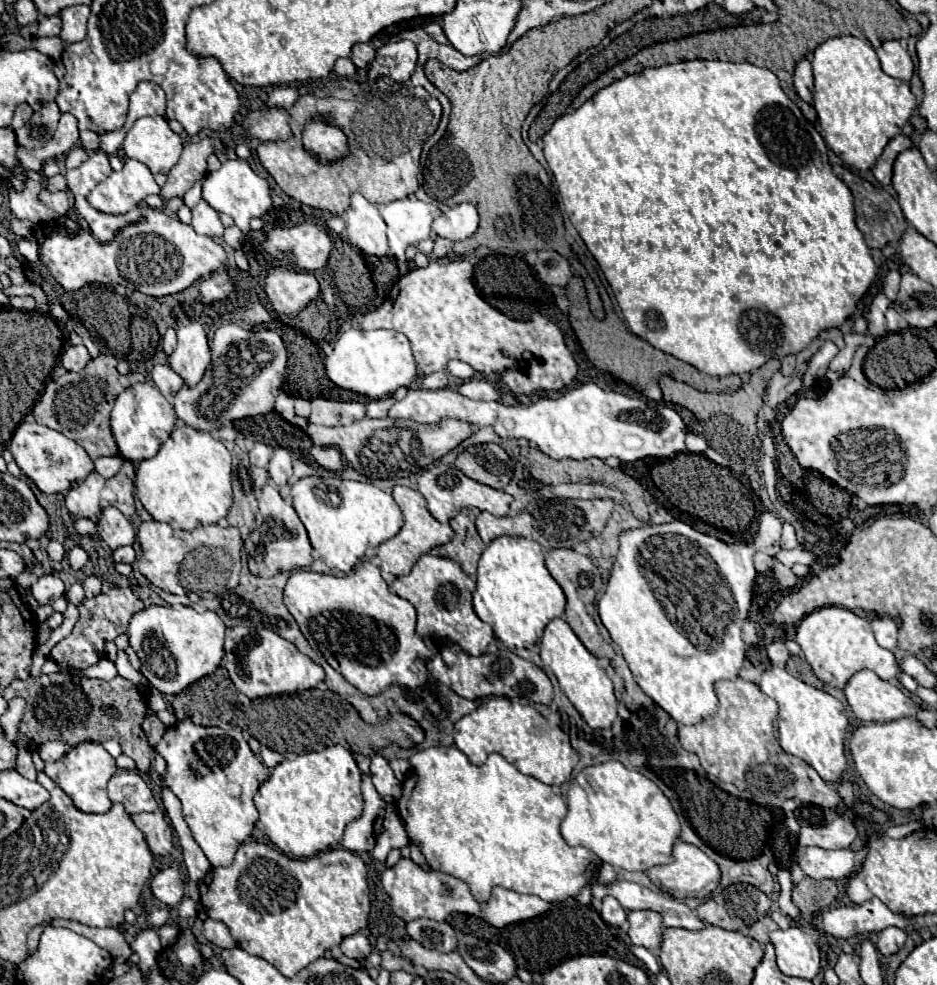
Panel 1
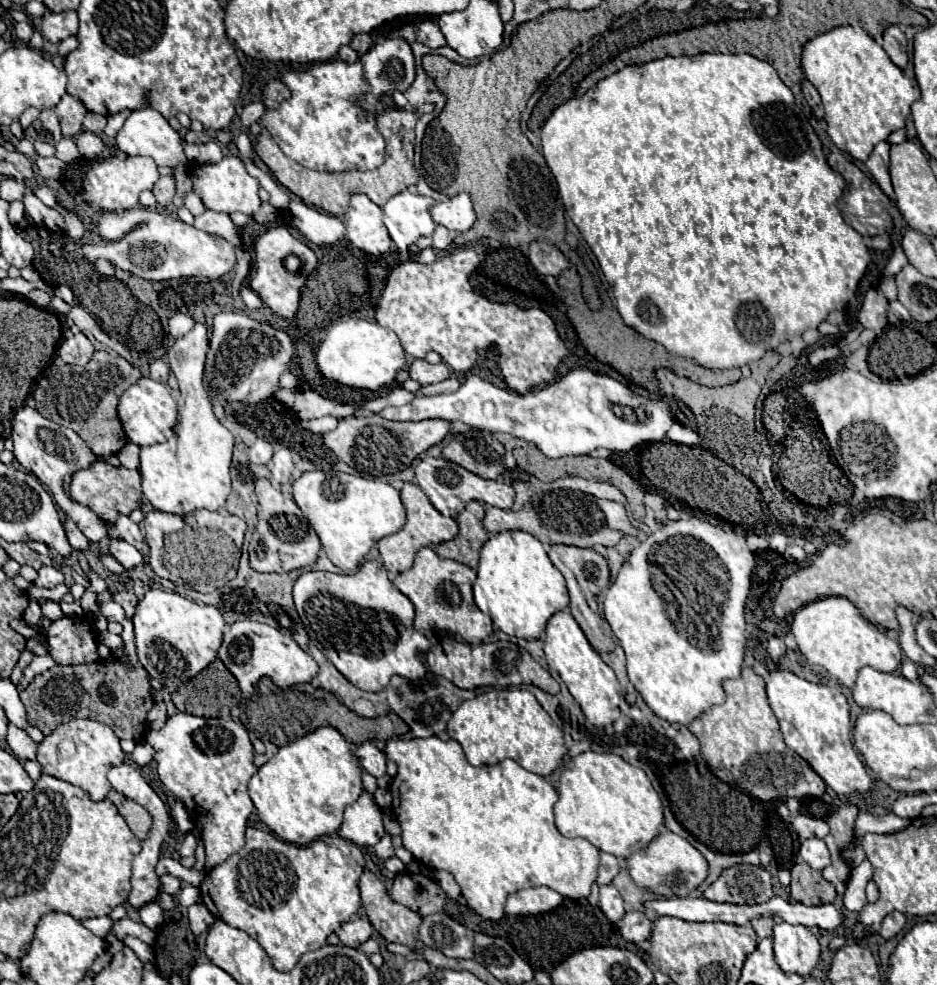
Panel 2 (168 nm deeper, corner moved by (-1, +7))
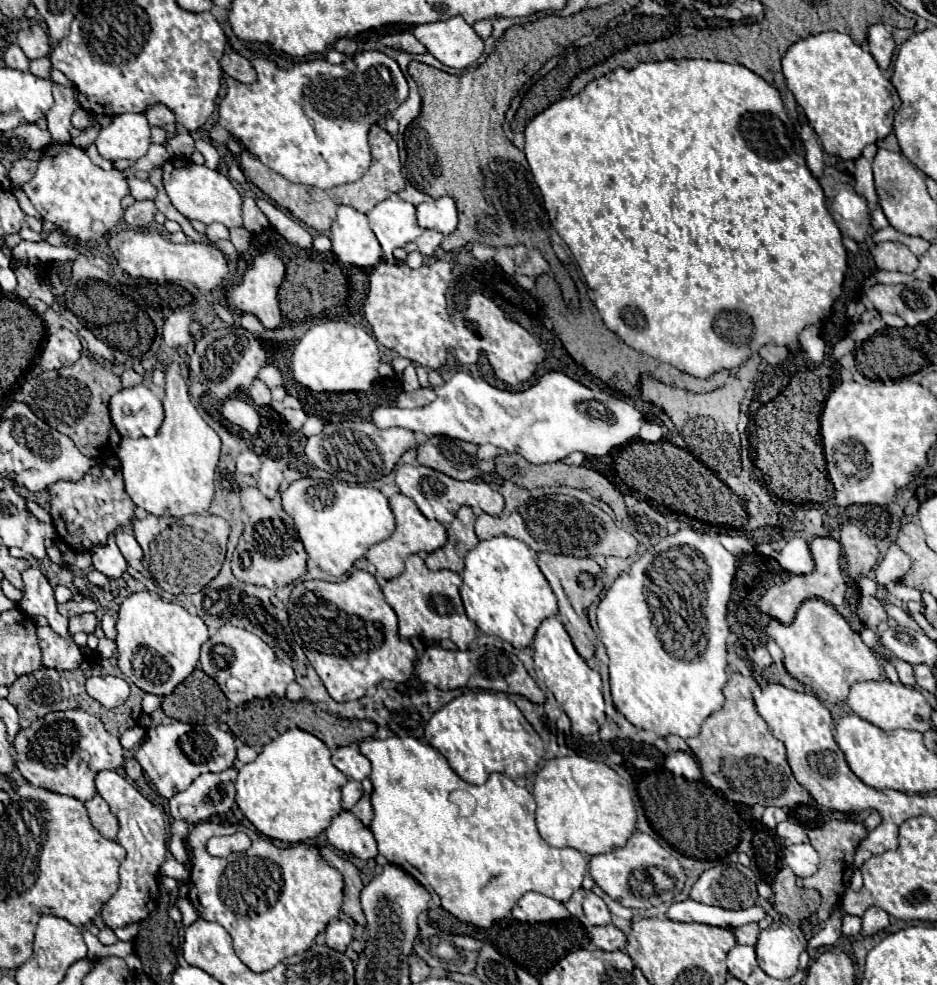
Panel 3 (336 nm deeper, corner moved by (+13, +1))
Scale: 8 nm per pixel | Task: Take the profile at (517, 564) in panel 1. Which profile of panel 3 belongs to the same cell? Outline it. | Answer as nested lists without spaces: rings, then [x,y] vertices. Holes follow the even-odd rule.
[[[492,537],[480,541],[468,555],[462,572],[460,597],[466,615],[486,635],[496,635],[516,649],[532,645],[538,625],[558,613],[556,595],[536,565],[532,549],[512,537]]]

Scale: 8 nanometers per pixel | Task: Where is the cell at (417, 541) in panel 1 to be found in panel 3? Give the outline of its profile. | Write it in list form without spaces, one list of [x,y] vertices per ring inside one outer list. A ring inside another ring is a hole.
[[[396,493],[390,497],[390,507],[396,517],[396,531],[382,543],[376,543],[374,547],[368,549],[366,559],[374,565],[376,571],[384,579],[398,577],[404,569],[404,559],[412,553],[432,553],[440,549],[446,543],[446,527],[438,521],[426,519],[420,509],[416,509],[416,503],[410,497],[404,497],[402,493]]]

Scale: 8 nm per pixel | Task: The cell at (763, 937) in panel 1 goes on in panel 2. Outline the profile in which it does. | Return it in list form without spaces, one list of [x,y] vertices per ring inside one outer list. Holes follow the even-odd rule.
[[[760,917],[760,919],[752,921],[752,929],[756,931],[756,935],[760,939],[772,937],[772,927],[774,927],[774,919],[772,917]]]

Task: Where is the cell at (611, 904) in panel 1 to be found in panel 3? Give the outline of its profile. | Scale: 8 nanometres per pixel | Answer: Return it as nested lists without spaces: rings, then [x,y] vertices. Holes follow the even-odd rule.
[[[586,891],[584,897],[584,913],[592,925],[608,925],[610,923],[610,911],[602,897],[594,895],[592,891]]]

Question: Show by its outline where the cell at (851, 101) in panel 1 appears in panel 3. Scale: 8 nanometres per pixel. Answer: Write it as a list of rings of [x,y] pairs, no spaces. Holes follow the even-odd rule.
[[[824,31],[794,43],[782,57],[782,71],[826,153],[852,161],[862,155],[866,145],[892,133],[898,107],[894,85],[882,75],[874,57],[856,45],[850,35]]]

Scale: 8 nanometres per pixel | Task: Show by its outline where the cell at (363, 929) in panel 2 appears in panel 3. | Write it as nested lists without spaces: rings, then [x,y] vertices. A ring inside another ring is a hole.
[[[340,919],[330,921],[326,927],[326,945],[344,953],[352,943],[352,931],[354,927],[348,921],[340,921]]]

